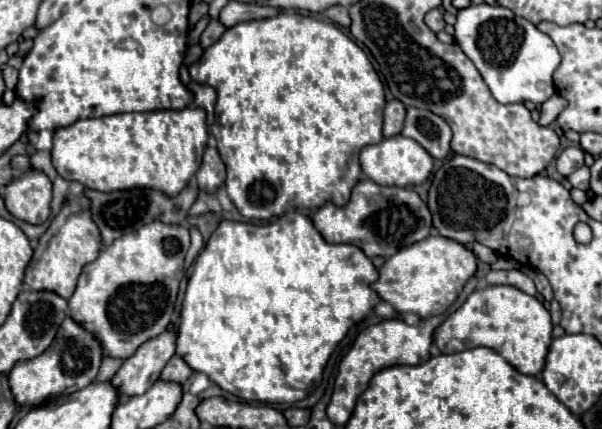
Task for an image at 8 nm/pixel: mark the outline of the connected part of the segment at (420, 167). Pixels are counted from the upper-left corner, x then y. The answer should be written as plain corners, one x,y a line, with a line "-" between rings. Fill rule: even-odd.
398,134
392,138
384,138
380,144
364,146
360,152
360,166
364,176
380,186
416,186
430,176
432,156
416,140

